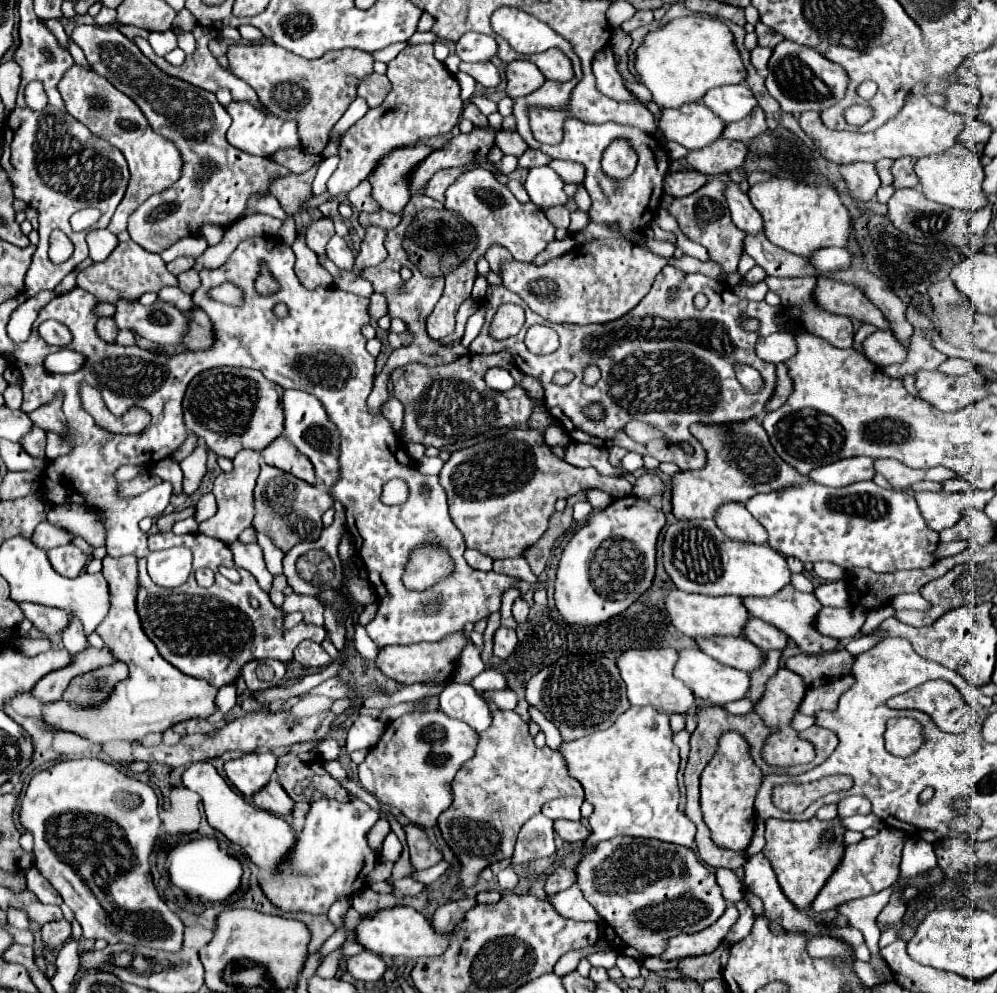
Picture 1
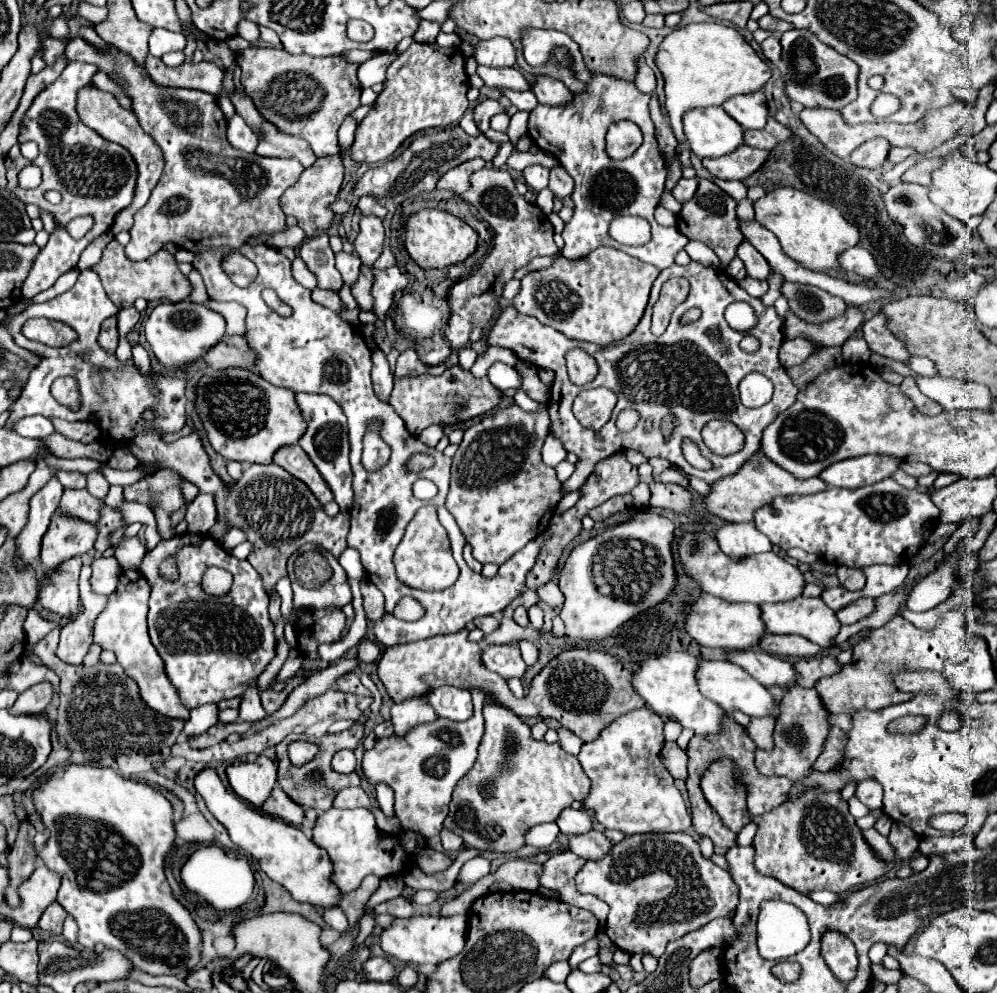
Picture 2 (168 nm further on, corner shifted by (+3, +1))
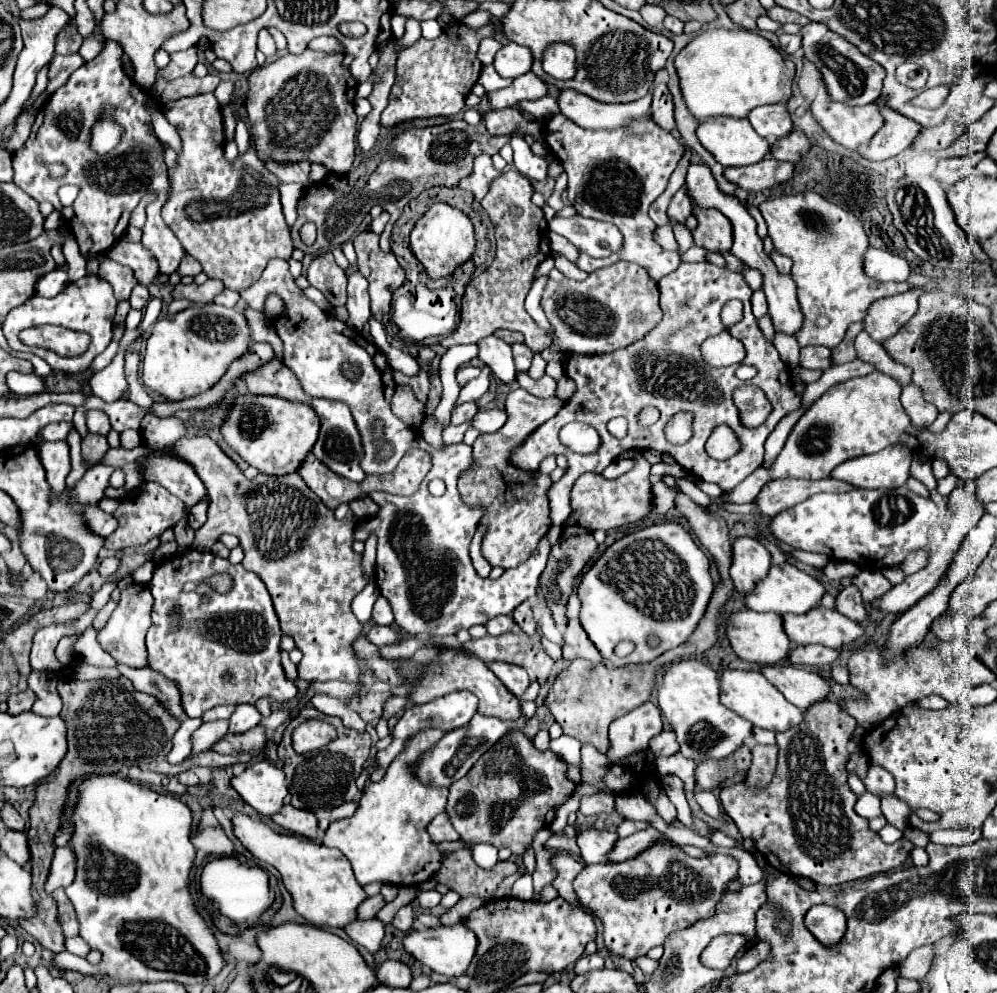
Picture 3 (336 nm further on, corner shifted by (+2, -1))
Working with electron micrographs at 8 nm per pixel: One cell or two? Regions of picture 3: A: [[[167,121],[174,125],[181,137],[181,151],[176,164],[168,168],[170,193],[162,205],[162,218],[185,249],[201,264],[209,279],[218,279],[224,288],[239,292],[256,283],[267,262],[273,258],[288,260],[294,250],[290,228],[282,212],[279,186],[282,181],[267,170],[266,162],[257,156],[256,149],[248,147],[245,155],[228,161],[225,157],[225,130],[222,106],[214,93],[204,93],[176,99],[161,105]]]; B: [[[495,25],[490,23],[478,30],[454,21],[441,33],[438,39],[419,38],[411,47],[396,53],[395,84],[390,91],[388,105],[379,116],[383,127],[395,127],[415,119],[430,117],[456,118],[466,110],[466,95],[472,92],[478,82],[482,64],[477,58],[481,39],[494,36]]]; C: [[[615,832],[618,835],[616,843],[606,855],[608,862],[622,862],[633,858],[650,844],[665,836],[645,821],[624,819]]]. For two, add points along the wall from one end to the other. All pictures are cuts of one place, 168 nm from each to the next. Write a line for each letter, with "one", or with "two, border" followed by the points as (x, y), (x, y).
A: one
B: one
C: two, border (650, 826), (633, 834), (618, 838)

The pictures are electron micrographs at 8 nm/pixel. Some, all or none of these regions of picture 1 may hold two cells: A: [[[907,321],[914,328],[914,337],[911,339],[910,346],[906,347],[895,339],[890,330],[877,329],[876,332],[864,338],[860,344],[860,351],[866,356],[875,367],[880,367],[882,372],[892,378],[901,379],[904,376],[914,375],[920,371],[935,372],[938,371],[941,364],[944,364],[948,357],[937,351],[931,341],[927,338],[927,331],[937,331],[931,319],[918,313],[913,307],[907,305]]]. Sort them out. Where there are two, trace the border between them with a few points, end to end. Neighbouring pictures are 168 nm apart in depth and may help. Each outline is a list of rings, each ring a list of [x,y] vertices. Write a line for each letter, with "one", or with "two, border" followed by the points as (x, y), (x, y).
A: two, border (908, 347), (904, 360), (880, 367)

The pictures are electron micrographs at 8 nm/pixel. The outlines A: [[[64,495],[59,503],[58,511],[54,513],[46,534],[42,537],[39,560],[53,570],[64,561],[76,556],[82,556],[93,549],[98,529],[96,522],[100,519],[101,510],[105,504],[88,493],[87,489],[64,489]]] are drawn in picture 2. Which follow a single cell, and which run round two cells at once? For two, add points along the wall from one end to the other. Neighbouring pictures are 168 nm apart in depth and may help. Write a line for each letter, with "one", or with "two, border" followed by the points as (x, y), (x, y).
A: two, border (57, 511), (77, 516), (95, 524)

